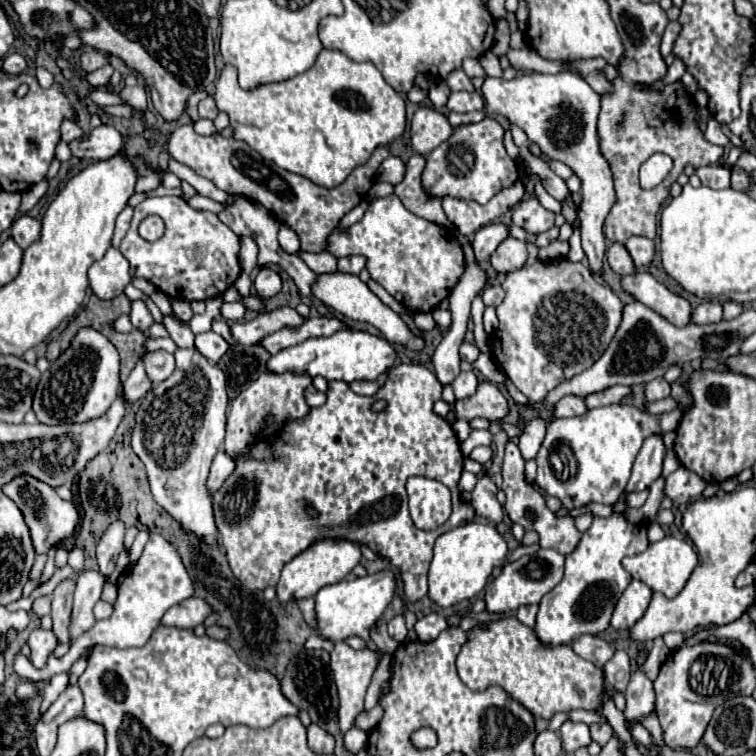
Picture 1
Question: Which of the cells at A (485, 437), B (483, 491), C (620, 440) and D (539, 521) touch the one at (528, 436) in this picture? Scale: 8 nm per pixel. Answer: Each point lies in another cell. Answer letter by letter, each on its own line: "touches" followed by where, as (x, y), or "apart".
A: apart
B: apart
C: touches (543, 439)
D: touches (520, 453)

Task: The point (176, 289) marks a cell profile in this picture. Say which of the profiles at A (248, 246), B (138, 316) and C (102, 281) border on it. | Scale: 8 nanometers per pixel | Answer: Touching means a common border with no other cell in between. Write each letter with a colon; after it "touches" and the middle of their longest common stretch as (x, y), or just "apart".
A: touches (238, 255)
B: apart
C: touches (127, 261)

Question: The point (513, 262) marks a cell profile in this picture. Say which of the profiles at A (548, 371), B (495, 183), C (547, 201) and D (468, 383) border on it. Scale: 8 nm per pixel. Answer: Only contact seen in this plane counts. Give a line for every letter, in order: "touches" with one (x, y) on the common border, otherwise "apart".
A: touches (517, 269)
B: apart
C: apart
D: apart

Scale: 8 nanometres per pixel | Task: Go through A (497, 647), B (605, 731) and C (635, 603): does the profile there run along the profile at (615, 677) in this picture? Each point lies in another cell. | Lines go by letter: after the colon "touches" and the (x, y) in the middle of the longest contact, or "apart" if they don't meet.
A: touches (604, 676)
B: apart
C: apart

